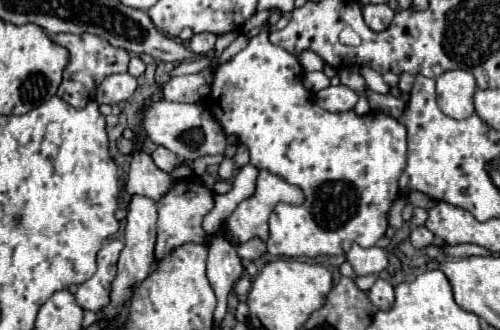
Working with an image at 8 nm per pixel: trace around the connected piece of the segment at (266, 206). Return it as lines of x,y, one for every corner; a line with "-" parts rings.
260,171
254,197
242,201
242,203
234,209
234,213
222,223
224,233
228,235
226,239
228,239
232,245
242,245
242,243
246,243
246,241
252,239
252,237
260,237
260,239
266,241
266,237
268,237
268,215
270,215
270,209
272,209
276,203
280,203
280,201
284,201
284,203
296,203
296,205
298,205
298,203
302,203
302,191
300,191
296,185
290,185
290,183
282,181
278,175
272,175
272,173
268,173
268,171

